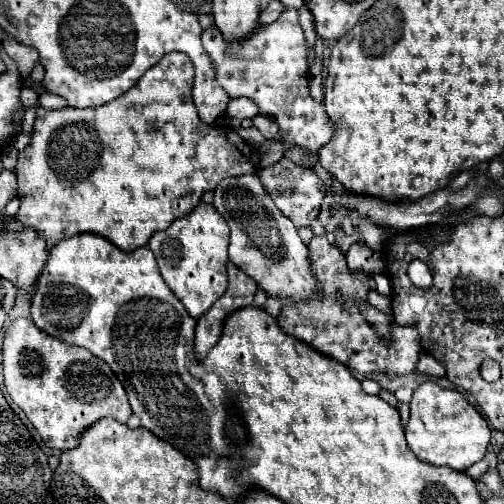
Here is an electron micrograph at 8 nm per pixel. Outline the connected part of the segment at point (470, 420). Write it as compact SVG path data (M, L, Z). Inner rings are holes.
M424 382L414 390L410 400L406 442L416 458L434 466L450 466L452 470L462 472L484 458L490 442L490 428L478 410L468 404L462 392L440 388L434 382Z

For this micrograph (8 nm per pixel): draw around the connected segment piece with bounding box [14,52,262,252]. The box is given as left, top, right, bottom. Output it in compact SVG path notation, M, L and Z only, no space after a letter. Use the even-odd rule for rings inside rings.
M170 52L162 56L160 62L154 64L130 92L126 92L126 96L120 96L110 104L88 110L72 106L60 110L38 108L30 136L32 140L18 154L16 196L20 200L20 210L14 218L26 228L36 230L46 240L48 248L62 238L94 232L128 252L146 246L154 232L166 230L178 216L192 212L200 204L202 194L214 190L224 178L258 174L262 166L256 146L246 144L238 132L228 126L202 126L192 102L192 80L192 60L182 52ZM54 148L56 170L50 162Z

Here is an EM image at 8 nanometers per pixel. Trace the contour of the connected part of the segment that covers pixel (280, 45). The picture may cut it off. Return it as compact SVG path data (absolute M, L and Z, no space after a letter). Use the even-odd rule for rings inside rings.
M284 8L276 22L258 26L250 36L232 42L226 42L222 32L212 26L202 32L202 46L214 64L216 82L230 98L246 96L254 100L260 114L278 124L282 142L318 158L320 148L332 138L336 126L326 114L324 102L314 100L310 94L308 44L294 8Z

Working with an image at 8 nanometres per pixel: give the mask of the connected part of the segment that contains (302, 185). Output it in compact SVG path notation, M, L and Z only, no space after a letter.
M282 158L274 166L264 168L258 176L260 176L264 188L268 190L268 194L274 198L274 204L278 206L278 210L282 210L284 216L288 216L296 228L310 226L310 222L318 216L318 210L320 210L320 204L324 198L324 182L312 170L296 166L288 158Z

